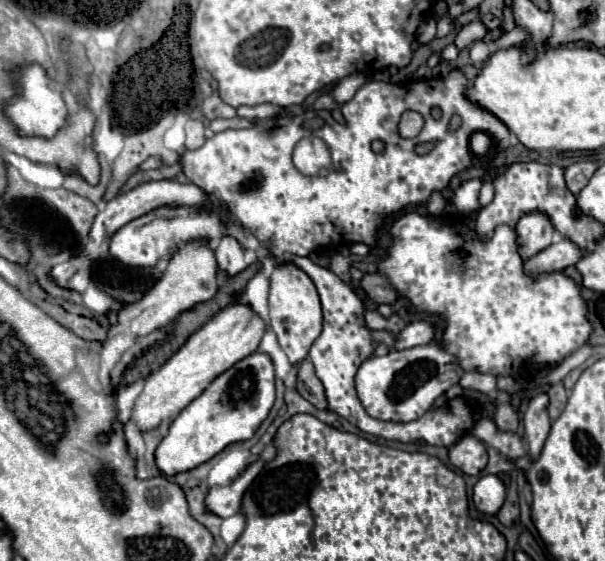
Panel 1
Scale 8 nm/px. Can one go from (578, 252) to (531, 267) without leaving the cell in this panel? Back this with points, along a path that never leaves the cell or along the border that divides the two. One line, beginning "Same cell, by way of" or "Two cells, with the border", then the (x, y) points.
Same cell, by way of (555, 248)

